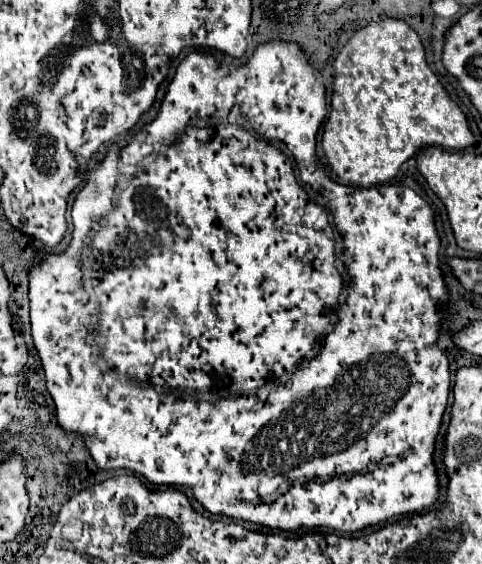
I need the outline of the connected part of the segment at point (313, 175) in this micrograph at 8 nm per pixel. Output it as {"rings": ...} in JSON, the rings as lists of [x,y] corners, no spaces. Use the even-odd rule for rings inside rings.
{"rings":[[[270,41],[270,43],[264,43],[264,45],[258,45],[258,47],[256,47],[256,51],[254,51],[254,55],[252,55],[252,57],[250,57],[250,61],[246,61],[246,63],[244,63],[244,65],[232,65],[232,59],[228,59],[228,61],[230,61],[230,63],[228,63],[228,65],[224,65],[224,67],[220,67],[220,63],[218,63],[218,61],[216,61],[216,59],[214,59],[214,57],[210,57],[210,55],[202,55],[202,53],[188,53],[188,55],[186,55],[186,57],[184,57],[184,61],[182,61],[182,63],[180,63],[180,65],[178,65],[178,71],[176,71],[176,75],[174,75],[174,79],[172,79],[172,83],[170,83],[170,87],[168,87],[168,91],[166,91],[166,97],[164,97],[164,101],[162,101],[162,107],[160,107],[160,113],[158,113],[158,117],[156,117],[156,119],[154,119],[154,121],[152,121],[152,123],[149,123],[149,124],[147,124],[147,125],[146,125],[146,126],[145,126],[145,127],[144,127],[144,129],[146,129],[146,133],[148,133],[148,139],[150,139],[150,141],[152,141],[152,143],[154,143],[154,145],[172,145],[172,143],[176,143],[176,141],[178,141],[178,137],[180,137],[180,135],[182,135],[182,131],[184,131],[184,125],[190,125],[190,123],[194,123],[194,121],[200,121],[200,119],[206,119],[206,117],[212,117],[212,119],[226,119],[226,117],[228,117],[228,115],[230,115],[230,111],[232,111],[232,109],[234,109],[234,107],[240,107],[240,109],[238,109],[238,111],[240,111],[240,113],[242,113],[242,115],[244,115],[244,117],[246,117],[246,121],[244,121],[244,123],[242,123],[242,125],[244,125],[244,127],[248,127],[248,125],[250,125],[250,129],[252,129],[252,131],[254,131],[254,133],[262,133],[262,139],[256,139],[256,137],[252,137],[252,135],[250,135],[250,133],[246,133],[246,131],[242,131],[242,129],[238,129],[238,127],[234,127],[234,125],[228,125],[228,127],[222,127],[222,125],[218,125],[218,127],[204,127],[204,129],[196,129],[196,127],[188,127],[188,129],[186,129],[186,133],[184,133],[184,135],[182,135],[182,139],[180,139],[180,143],[176,143],[176,145],[172,145],[172,147],[170,147],[170,149],[168,149],[168,151],[166,151],[166,155],[158,155],[158,157],[156,157],[156,161],[154,161],[154,163],[152,163],[152,165],[148,165],[148,167],[146,167],[146,169],[142,169],[142,171],[138,171],[138,173],[136,173],[136,177],[132,177],[132,179],[130,179],[130,183],[128,183],[128,187],[126,187],[126,191],[120,191],[120,189],[118,189],[118,167],[116,167],[116,165],[106,165],[106,167],[104,167],[104,165],[102,165],[102,167],[98,167],[98,169],[96,169],[96,171],[94,171],[94,183],[88,183],[88,185],[86,185],[86,189],[84,189],[84,191],[80,191],[80,192],[79,192],[79,193],[78,193],[78,194],[77,194],[77,195],[76,195],[76,198],[75,198],[75,201],[74,201],[74,204],[73,204],[73,206],[72,206],[72,210],[71,210],[71,217],[72,217],[72,222],[73,222],[73,225],[74,225],[74,226],[75,226],[75,227],[74,227],[74,231],[73,231],[73,233],[72,233],[72,243],[70,243],[70,247],[68,247],[68,249],[66,249],[66,251],[64,251],[64,253],[60,253],[60,255],[46,255],[46,257],[44,257],[44,261],[42,261],[42,263],[38,263],[38,265],[34,265],[34,269],[32,269],[32,271],[30,271],[30,321],[32,321],[32,339],[34,339],[34,345],[36,345],[36,349],[38,349],[38,355],[40,355],[40,359],[42,359],[42,369],[44,369],[44,375],[46,375],[46,385],[48,385],[48,391],[50,391],[50,395],[52,395],[52,399],[54,399],[54,405],[56,405],[56,417],[58,417],[58,423],[60,423],[60,425],[62,425],[62,429],[64,429],[64,431],[76,431],[76,433],[80,433],[80,435],[82,435],[82,437],[84,437],[84,441],[85,441],[85,445],[86,445],[86,447],[88,447],[88,451],[90,451],[90,455],[92,455],[92,457],[94,457],[94,461],[96,461],[96,465],[98,465],[98,467],[102,467],[102,469],[130,469],[130,471],[134,471],[134,473],[140,473],[140,475],[144,475],[144,477],[146,477],[146,479],[148,479],[148,481],[150,481],[150,483],[154,483],[154,485],[176,485],[176,487],[192,487],[192,491],[194,491],[194,497],[196,497],[196,499],[198,499],[198,501],[200,501],[200,503],[202,503],[202,505],[204,505],[204,507],[206,507],[206,509],[208,509],[208,511],[210,511],[210,513],[212,513],[212,515],[218,515],[218,513],[220,513],[220,515],[228,515],[228,517],[236,517],[236,519],[242,519],[242,521],[252,521],[252,523],[256,523],[256,525],[262,525],[262,527],[268,527],[268,529],[280,529],[280,531],[298,531],[298,529],[302,529],[302,527],[328,527],[328,529],[332,529],[332,531],[338,531],[338,533],[354,533],[354,531],[360,531],[360,529],[364,529],[364,527],[372,527],[372,525],[380,525],[380,523],[384,523],[384,521],[386,521],[386,519],[390,519],[390,517],[396,517],[396,515],[404,515],[404,513],[420,513],[420,511],[424,511],[424,509],[428,509],[428,507],[430,507],[430,505],[432,505],[432,503],[434,503],[434,501],[436,501],[436,499],[438,499],[438,475],[436,475],[436,467],[434,467],[434,461],[432,461],[432,453],[434,453],[434,439],[436,439],[436,435],[438,435],[438,429],[440,429],[440,423],[442,423],[442,415],[444,415],[444,409],[446,409],[446,403],[448,403],[448,387],[450,387],[450,371],[448,371],[448,359],[446,359],[446,355],[444,355],[444,353],[442,353],[442,351],[440,351],[440,349],[438,349],[438,347],[436,347],[436,339],[438,339],[438,329],[440,329],[440,319],[442,319],[442,303],[444,303],[444,299],[446,299],[446,301],[448,301],[448,291],[446,291],[446,285],[444,285],[444,279],[442,279],[442,273],[440,273],[440,263],[438,263],[438,251],[440,251],[440,239],[438,239],[438,233],[436,233],[436,229],[434,229],[434,211],[432,211],[432,207],[430,207],[430,205],[428,205],[428,203],[426,203],[426,201],[424,201],[424,199],[422,199],[422,197],[420,197],[420,195],[416,195],[416,193],[414,193],[414,191],[412,191],[412,189],[408,189],[408,187],[402,187],[402,185],[396,185],[396,183],[384,183],[384,185],[378,185],[378,187],[372,187],[372,189],[360,189],[360,187],[346,187],[346,185],[340,185],[340,183],[336,183],[336,181],[332,181],[332,179],[330,179],[330,177],[326,177],[326,175],[324,175],[324,167],[322,167],[322,165],[318,165],[318,161],[316,161],[316,157],[314,157],[314,155],[316,155],[316,133],[318,133],[318,129],[320,129],[320,125],[322,125],[322,119],[324,119],[324,117],[326,117],[326,97],[324,97],[324,83],[322,83],[322,75],[320,75],[320,73],[318,73],[318,71],[316,71],[316,69],[314,69],[314,67],[312,67],[312,65],[310,65],[310,63],[308,63],[308,61],[306,61],[306,59],[304,59],[304,53],[302,53],[302,51],[300,51],[300,47],[298,47],[298,45],[292,45],[292,43],[286,43],[286,41]],[[274,141],[278,141],[278,143],[284,143],[284,145],[286,145],[286,149],[288,149],[288,151],[290,151],[290,153],[292,153],[292,157],[294,157],[294,163],[296,163],[296,177],[298,177],[298,181],[302,181],[302,183],[304,183],[304,185],[310,185],[310,187],[312,187],[312,191],[314,191],[314,193],[316,193],[316,195],[320,195],[320,197],[322,197],[322,199],[324,199],[324,201],[326,201],[326,203],[328,203],[328,207],[330,207],[330,209],[334,209],[334,225],[336,225],[336,229],[338,229],[338,233],[340,233],[340,237],[342,237],[342,243],[344,243],[344,251],[342,251],[342,261],[344,261],[344,265],[346,265],[346,277],[344,277],[344,285],[342,285],[342,277],[340,277],[340,275],[338,275],[338,271],[336,271],[336,251],[334,251],[334,235],[332,235],[332,227],[330,227],[330,223],[328,223],[328,211],[326,211],[326,209],[324,209],[324,207],[320,207],[320,205],[316,205],[316,203],[314,203],[314,201],[310,201],[310,197],[308,197],[308,193],[306,193],[306,191],[304,191],[304,187],[302,187],[302,185],[300,185],[300,183],[298,183],[298,181],[296,181],[296,177],[294,177],[294,165],[292,165],[292,161],[288,161],[288,157],[286,157],[286,155],[284,155],[284,153],[282,153],[282,151],[280,151],[280,149],[276,149],[276,147],[274,147],[274,145],[272,145],[272,143],[274,143]],[[342,287],[344,287],[344,289],[346,289],[346,291],[348,291],[348,297],[346,297],[346,301],[344,301],[344,303],[342,303],[342,305],[340,305],[340,307],[338,307],[338,311],[336,311],[336,305],[338,305],[338,301],[336,301],[336,299],[338,299],[338,295],[340,295],[340,291],[342,291]],[[334,311],[336,311],[336,317],[338,317],[338,321],[336,321],[336,323],[334,323],[334,329],[332,329],[332,331],[330,331],[330,333],[328,333],[328,337],[324,337],[324,341],[322,341],[322,347],[320,347],[320,349],[318,349],[318,353],[316,353],[316,357],[314,357],[314,359],[310,359],[310,361],[306,361],[306,363],[300,363],[300,359],[304,359],[304,355],[306,355],[306,353],[308,353],[308,351],[310,351],[310,349],[312,349],[312,345],[314,345],[314,335],[324,335],[324,327],[328,327],[328,323],[330,323],[330,315],[332,315],[332,313],[334,313]],[[378,354],[380,354],[380,355],[381,355],[381,354],[384,354],[384,357],[386,357],[386,354],[388,354],[388,361],[386,361],[386,359],[382,359],[382,361],[378,361],[378,371],[370,371],[370,359],[378,359]],[[390,354],[395,354],[395,355],[396,355],[396,363],[394,363],[394,361],[390,361]],[[294,371],[296,371],[296,377],[290,377],[290,383],[286,383],[286,385],[274,385],[274,387],[272,387],[272,399],[266,399],[266,401],[264,401],[264,405],[262,405],[262,403],[260,403],[260,401],[258,401],[258,395],[256,395],[256,389],[260,389],[260,387],[264,387],[264,385],[266,385],[266,383],[268,383],[268,381],[270,381],[270,379],[280,379],[280,377],[286,377],[286,375],[290,375],[290,373],[294,373]]]}

